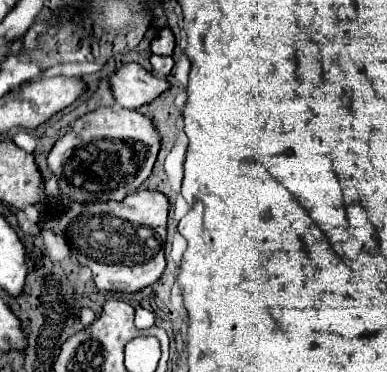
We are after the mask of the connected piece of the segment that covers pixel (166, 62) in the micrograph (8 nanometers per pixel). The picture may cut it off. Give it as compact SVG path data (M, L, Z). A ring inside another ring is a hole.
M154 54L150 58L150 64L152 64L152 70L156 74L160 74L160 76L168 76L172 72L172 68L174 68L174 60L170 56L156 56Z

